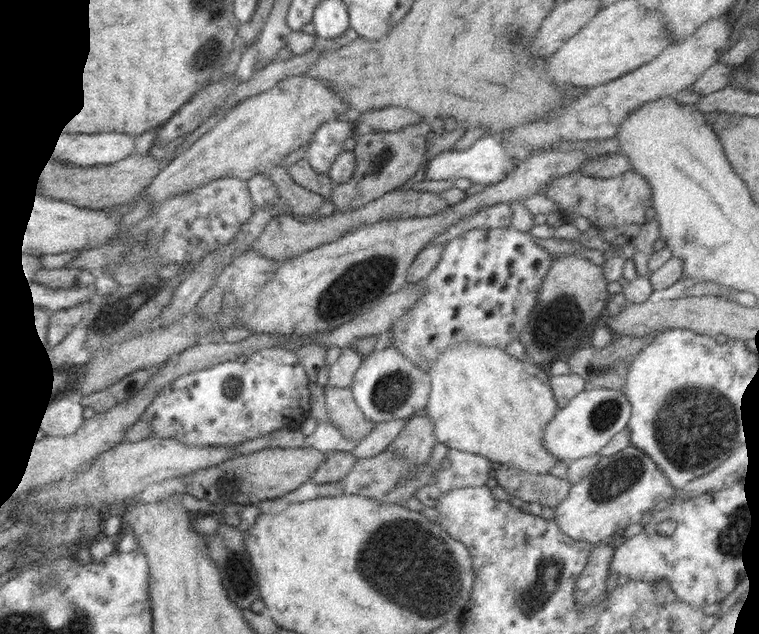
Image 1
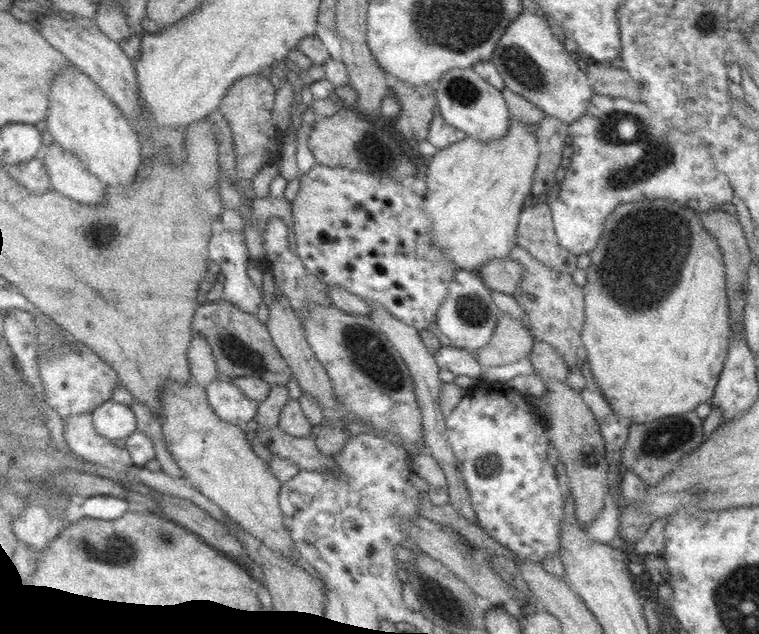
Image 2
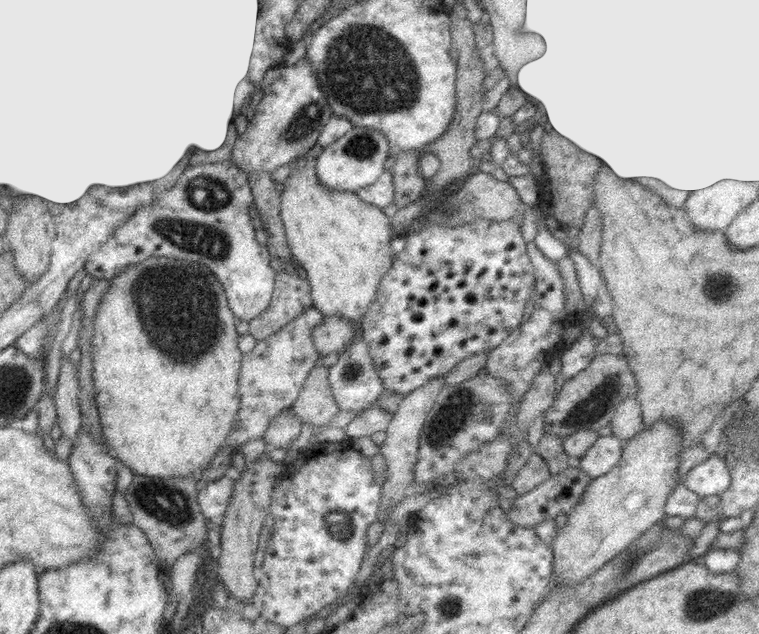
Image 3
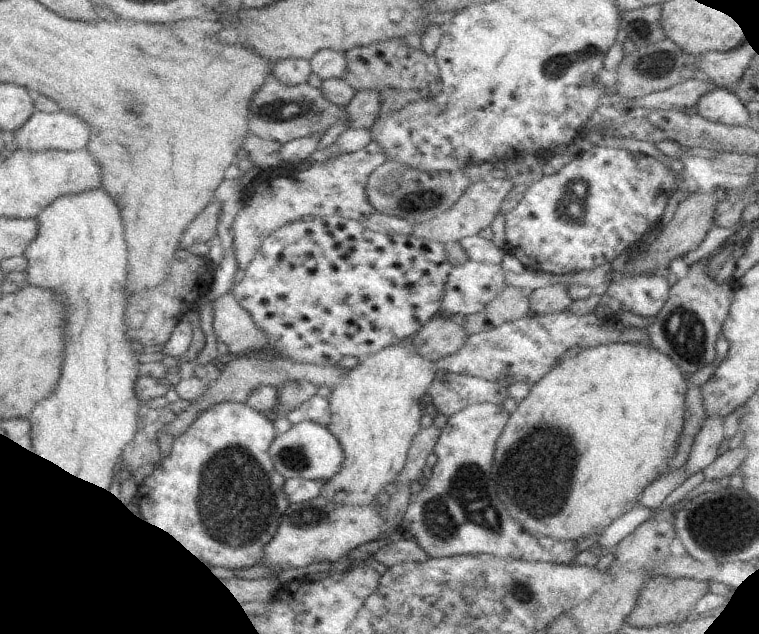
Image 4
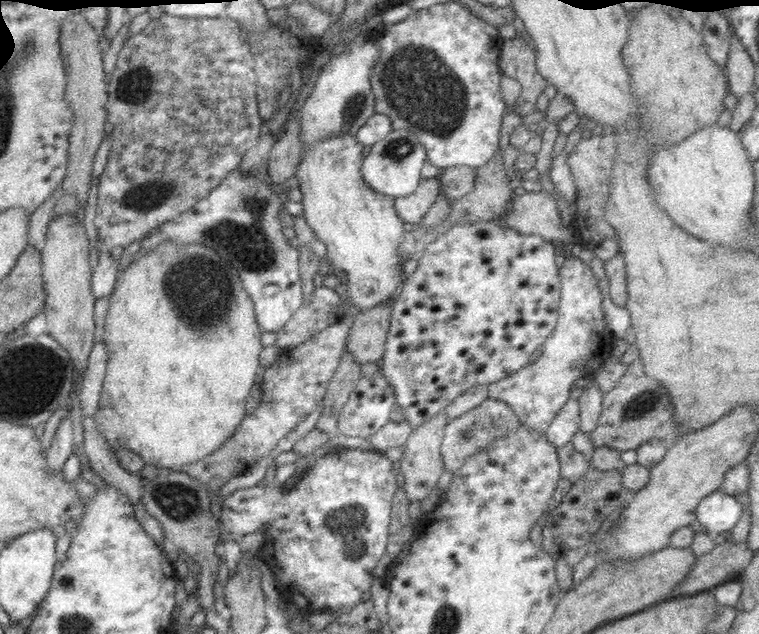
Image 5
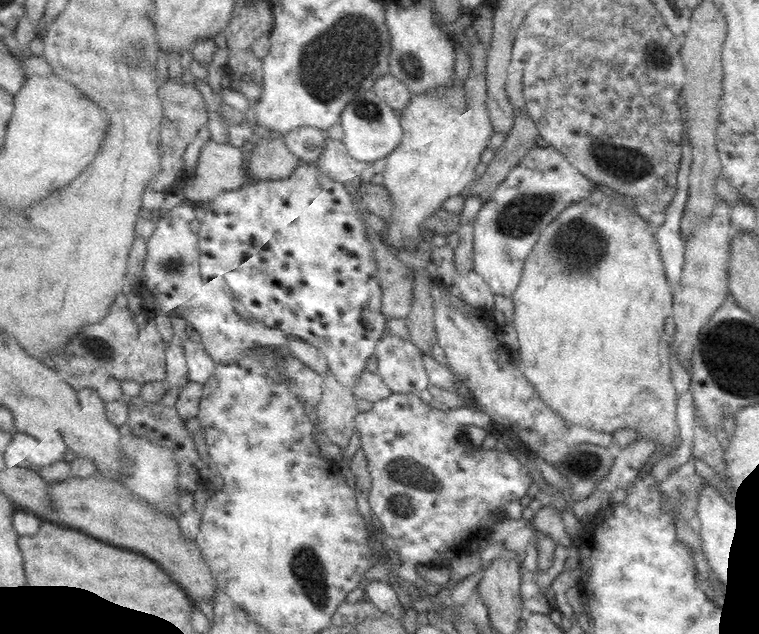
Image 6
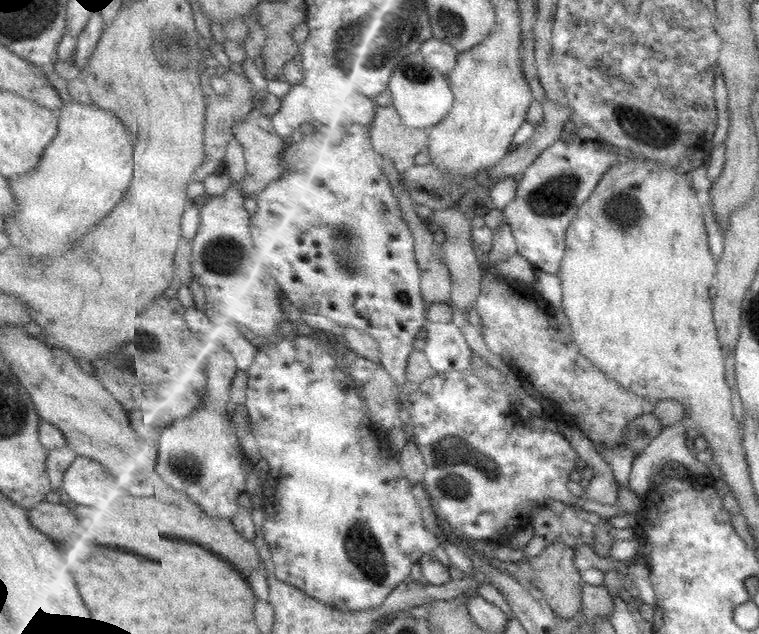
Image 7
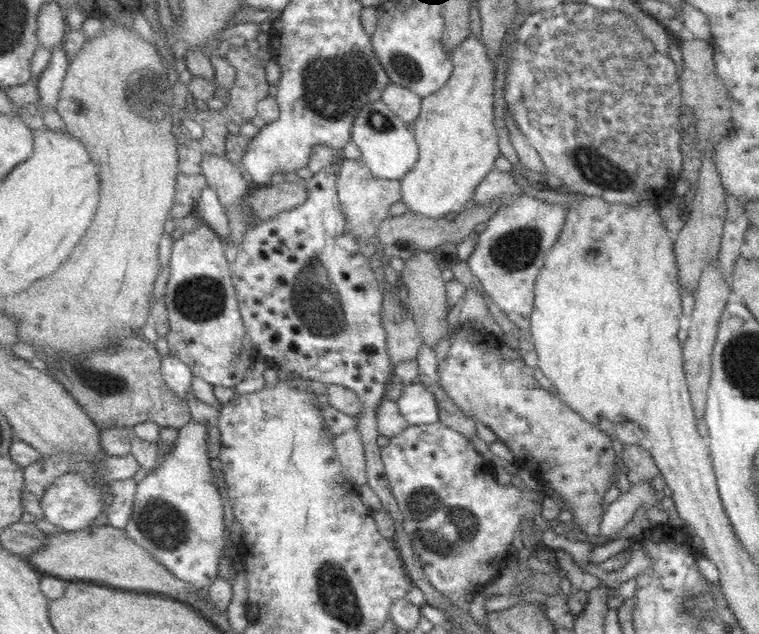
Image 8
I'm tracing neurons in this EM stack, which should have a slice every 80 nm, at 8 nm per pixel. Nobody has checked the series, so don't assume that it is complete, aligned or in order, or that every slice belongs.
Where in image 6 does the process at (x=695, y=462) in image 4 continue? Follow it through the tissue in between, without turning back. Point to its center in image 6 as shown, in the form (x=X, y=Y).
(x=627, y=463)

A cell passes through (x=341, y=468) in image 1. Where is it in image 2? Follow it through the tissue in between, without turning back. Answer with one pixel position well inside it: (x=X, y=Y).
(x=545, y=362)

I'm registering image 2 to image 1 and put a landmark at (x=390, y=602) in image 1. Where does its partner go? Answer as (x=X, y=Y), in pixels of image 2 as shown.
(x=681, y=281)

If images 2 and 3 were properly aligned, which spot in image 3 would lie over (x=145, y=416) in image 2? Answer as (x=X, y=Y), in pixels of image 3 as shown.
(x=681, y=471)

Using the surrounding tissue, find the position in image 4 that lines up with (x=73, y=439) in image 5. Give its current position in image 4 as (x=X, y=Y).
(x=724, y=450)

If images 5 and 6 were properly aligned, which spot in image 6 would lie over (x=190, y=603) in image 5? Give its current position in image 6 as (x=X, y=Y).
(x=561, y=569)

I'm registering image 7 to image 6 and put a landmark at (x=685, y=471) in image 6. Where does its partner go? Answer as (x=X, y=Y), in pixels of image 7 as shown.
(x=736, y=437)

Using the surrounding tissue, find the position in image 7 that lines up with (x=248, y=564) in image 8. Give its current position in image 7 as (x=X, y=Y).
(x=272, y=508)

